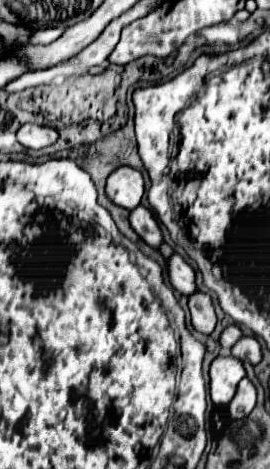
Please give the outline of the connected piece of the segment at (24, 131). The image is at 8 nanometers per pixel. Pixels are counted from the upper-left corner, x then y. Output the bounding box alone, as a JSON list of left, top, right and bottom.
[18,124,58,150]

